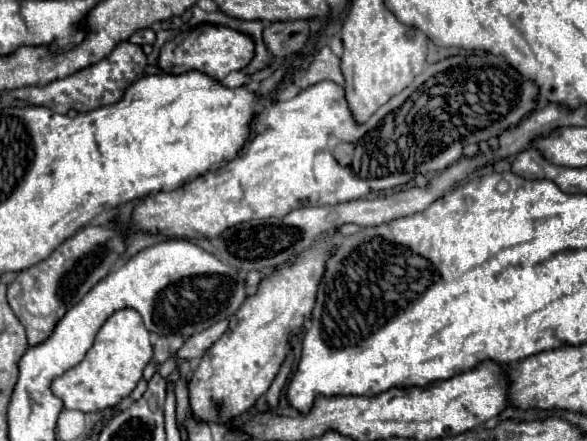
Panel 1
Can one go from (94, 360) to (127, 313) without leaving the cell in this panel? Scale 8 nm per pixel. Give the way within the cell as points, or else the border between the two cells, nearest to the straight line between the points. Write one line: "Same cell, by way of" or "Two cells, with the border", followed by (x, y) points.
Same cell, by way of (110, 365), (121, 345), (129, 322)

